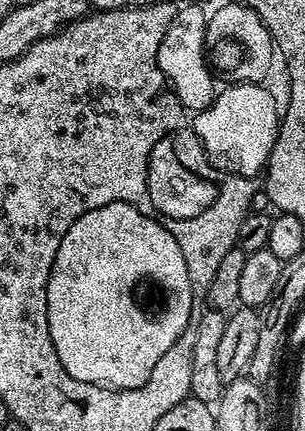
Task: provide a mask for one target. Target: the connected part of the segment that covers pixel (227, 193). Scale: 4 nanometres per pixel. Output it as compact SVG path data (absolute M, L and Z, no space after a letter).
M234 174L232 178L228 179L226 189L222 191L222 199L216 203L216 207L204 209L204 215L194 215L190 221L178 223L178 221L170 221L172 215L168 215L164 211L156 213L154 220L160 225L164 225L164 229L168 229L168 233L172 233L172 237L176 237L176 241L184 253L184 261L188 265L188 273L195 292L204 293L208 289L208 285L212 281L212 273L216 273L220 260L227 255L228 249L232 249L237 244L240 221L244 221L244 217L251 212L250 206L255 190L256 183L253 178Z

